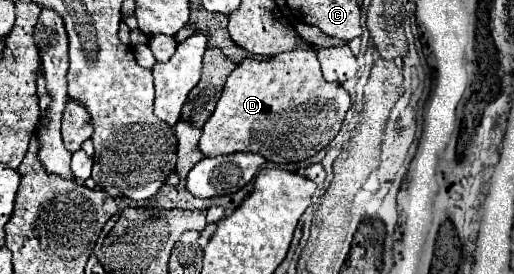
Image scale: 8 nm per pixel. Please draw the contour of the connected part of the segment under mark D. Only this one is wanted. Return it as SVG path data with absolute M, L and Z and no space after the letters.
M288 50L268 60L246 58L228 76L218 106L204 124L200 150L204 156L256 152L280 166L302 162L334 140L350 106L350 94L324 80L314 50Z

